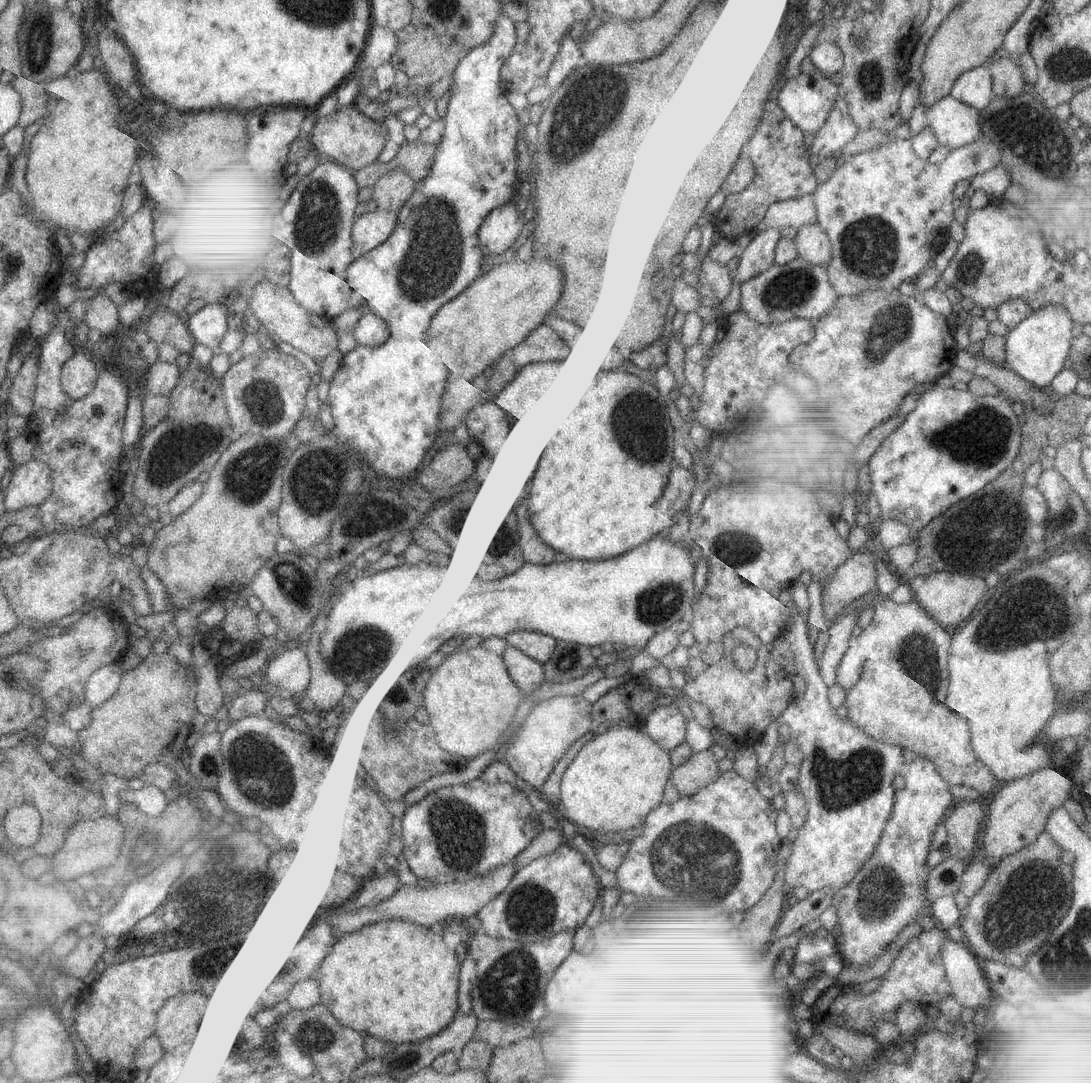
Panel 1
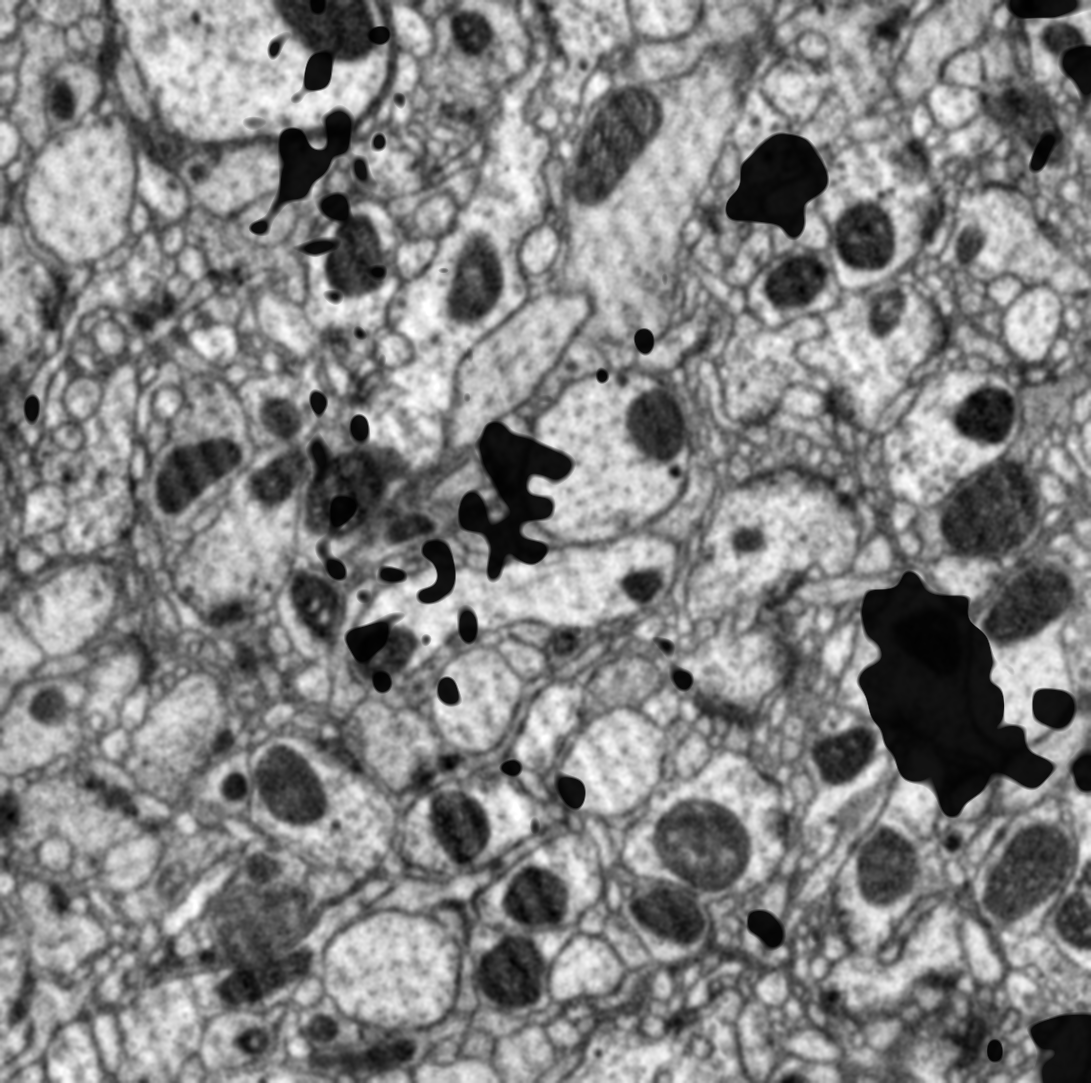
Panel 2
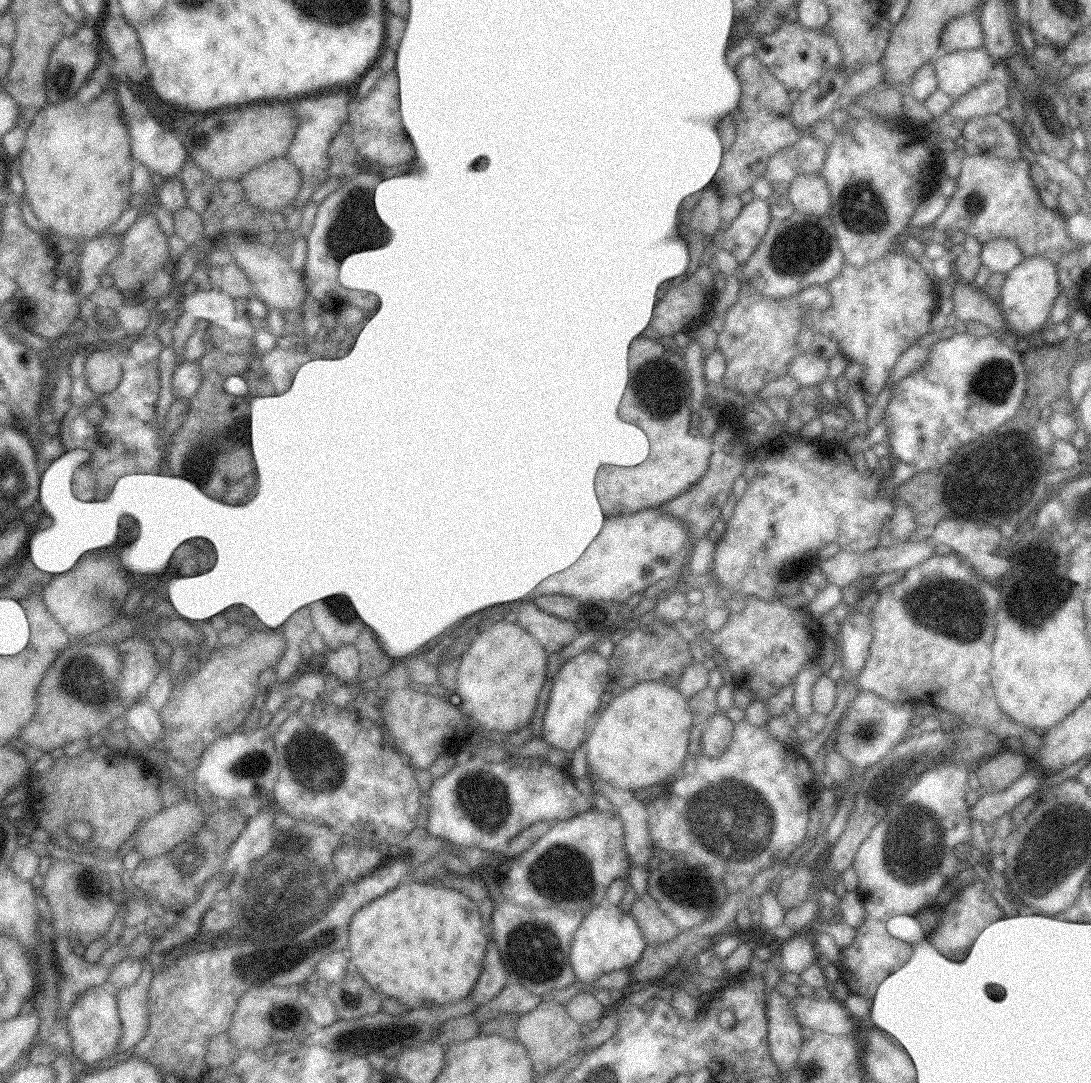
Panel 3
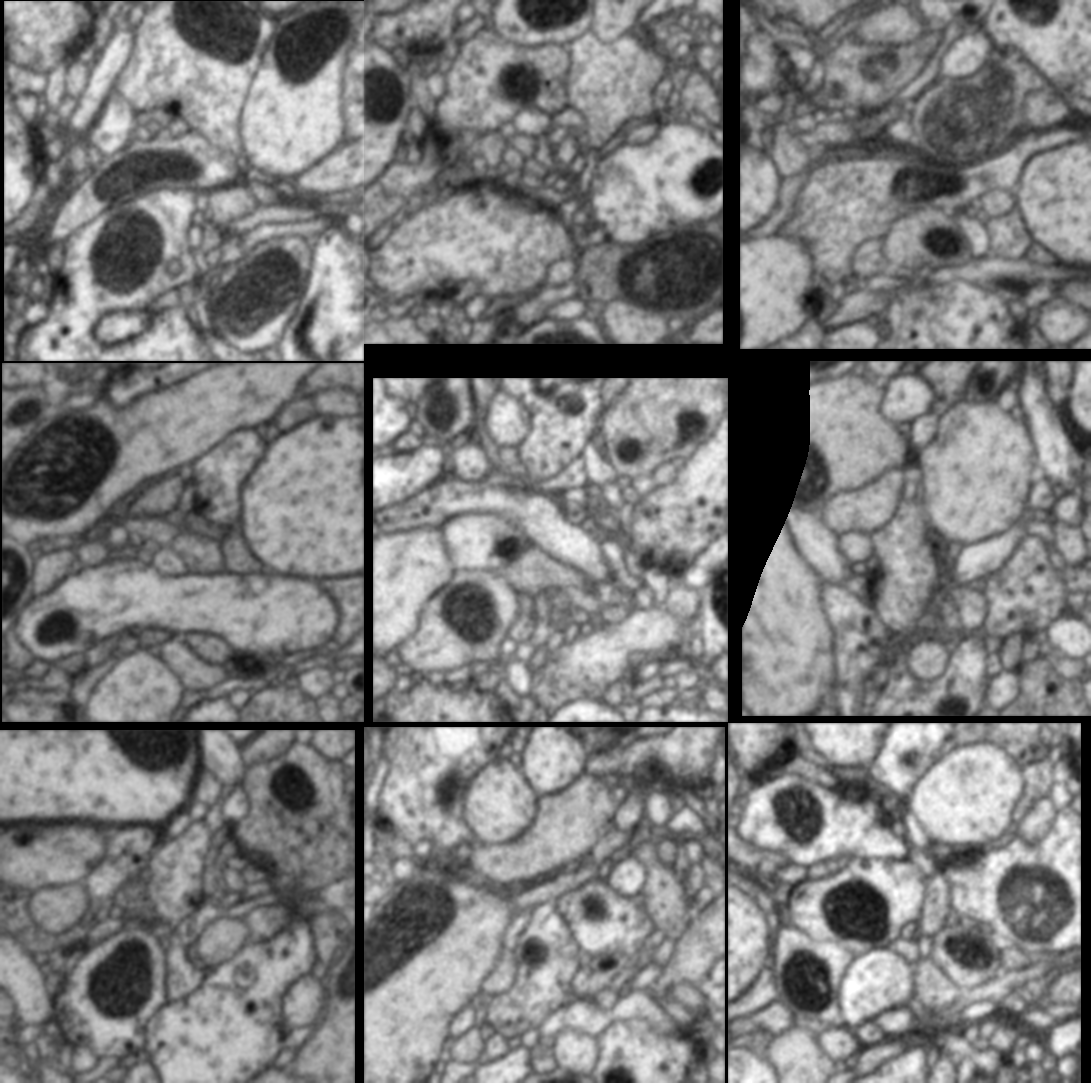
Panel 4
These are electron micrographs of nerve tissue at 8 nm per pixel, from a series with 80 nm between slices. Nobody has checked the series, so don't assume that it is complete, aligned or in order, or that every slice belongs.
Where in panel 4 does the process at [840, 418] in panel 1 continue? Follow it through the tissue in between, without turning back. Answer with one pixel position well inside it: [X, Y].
[609, 83]

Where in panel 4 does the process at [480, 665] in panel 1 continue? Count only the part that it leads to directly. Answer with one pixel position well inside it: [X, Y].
[129, 712]

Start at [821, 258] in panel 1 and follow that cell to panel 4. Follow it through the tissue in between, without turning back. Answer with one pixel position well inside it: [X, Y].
[574, 1052]

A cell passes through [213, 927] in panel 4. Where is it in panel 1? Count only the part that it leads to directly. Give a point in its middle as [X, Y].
[390, 194]

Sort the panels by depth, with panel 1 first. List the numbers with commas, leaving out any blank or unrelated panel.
1, 2, 3, 4

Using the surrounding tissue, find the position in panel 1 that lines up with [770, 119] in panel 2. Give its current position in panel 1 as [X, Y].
[784, 131]

